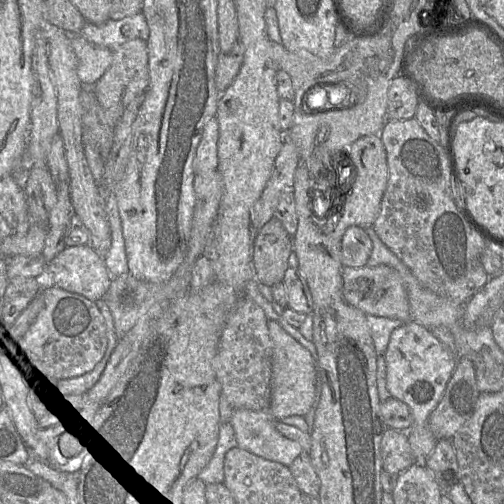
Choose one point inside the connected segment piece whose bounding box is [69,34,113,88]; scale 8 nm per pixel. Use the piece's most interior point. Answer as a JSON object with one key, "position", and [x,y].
{"position":[93,61]}

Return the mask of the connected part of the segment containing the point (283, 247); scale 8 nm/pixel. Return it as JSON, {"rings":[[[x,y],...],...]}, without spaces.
{"rings":[[[273,216],[254,238],[252,264],[256,280],[269,287],[283,282],[292,251],[292,237],[280,220]]]}

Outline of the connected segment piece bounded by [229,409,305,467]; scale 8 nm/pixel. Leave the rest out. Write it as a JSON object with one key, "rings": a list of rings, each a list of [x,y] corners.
{"rings":[[[236,409],[229,422],[235,432],[238,443],[237,447],[266,460],[278,462],[289,467],[305,451],[298,442],[288,439],[276,429],[276,421],[270,410],[254,411]]]}

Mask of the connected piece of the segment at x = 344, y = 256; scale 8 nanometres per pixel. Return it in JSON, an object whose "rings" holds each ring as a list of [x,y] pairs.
{"rings":[[[352,225],[346,229],[341,243],[341,260],[344,266],[365,266],[371,250],[372,241],[365,228]]]}

